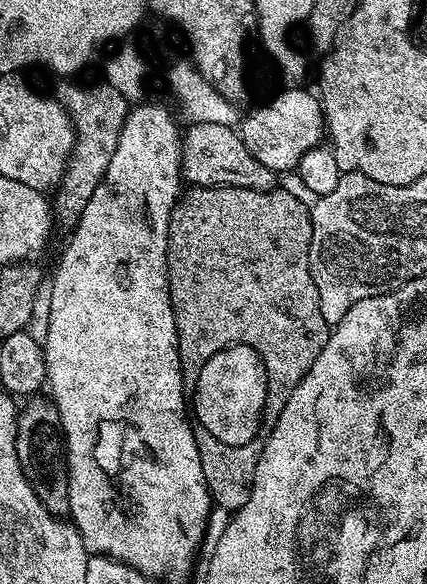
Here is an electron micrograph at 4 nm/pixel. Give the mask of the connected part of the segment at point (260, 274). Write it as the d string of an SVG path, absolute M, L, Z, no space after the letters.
M191 186L179 198L178 204L172 209L170 224L168 225L166 276L170 286L170 300L174 310L176 333L178 334L182 388L186 396L193 396L200 369L204 365L204 361L208 361L208 357L212 357L212 353L224 349L230 343L243 343L252 349L256 349L256 353L262 358L262 364L266 370L266 400L262 410L261 426L269 429L276 425L288 397L292 397L292 393L296 389L296 385L300 385L304 373L308 373L308 369L312 369L312 361L316 361L316 357L320 357L320 353L324 349L332 330L331 324L324 321L324 313L320 313L320 293L316 293L316 281L312 281L312 273L308 265L308 249L311 245L312 221L310 220L310 207L305 202L297 200L292 194L281 189L257 191L256 189L244 189L243 187Z

